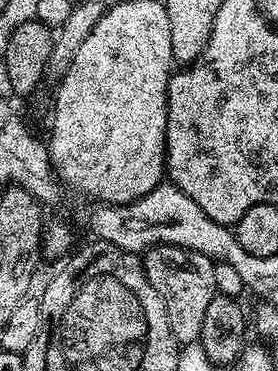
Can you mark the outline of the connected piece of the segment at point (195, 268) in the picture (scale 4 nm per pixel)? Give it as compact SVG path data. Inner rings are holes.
M160 243L143 252L142 266L144 276L150 281L158 297L162 297L162 305L166 305L166 321L170 321L170 329L177 343L187 345L197 342L202 333L206 308L218 293L214 285L216 264L210 257L197 251Z

